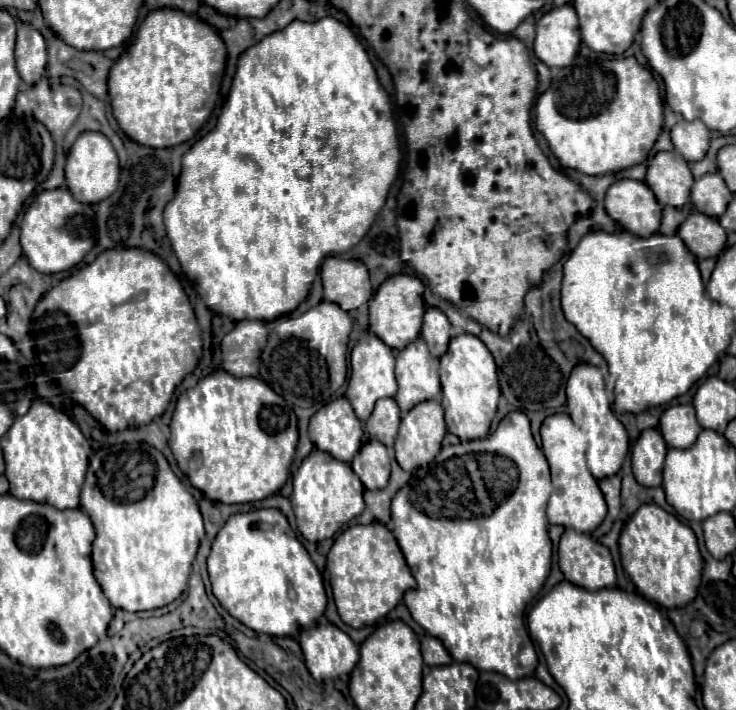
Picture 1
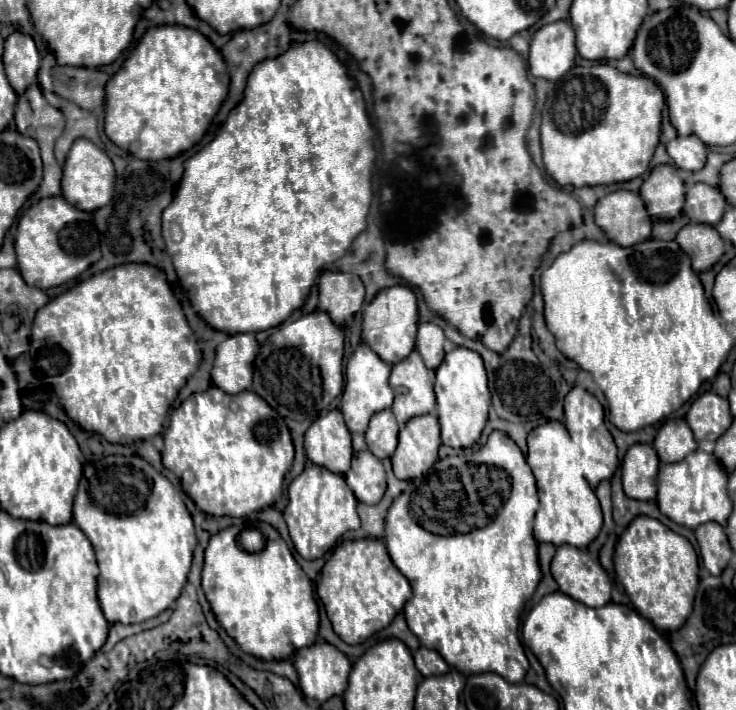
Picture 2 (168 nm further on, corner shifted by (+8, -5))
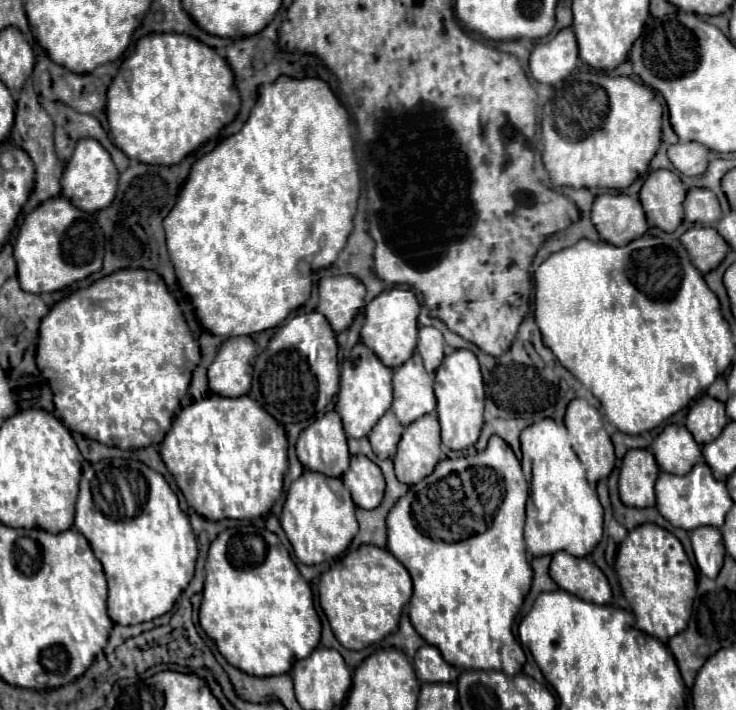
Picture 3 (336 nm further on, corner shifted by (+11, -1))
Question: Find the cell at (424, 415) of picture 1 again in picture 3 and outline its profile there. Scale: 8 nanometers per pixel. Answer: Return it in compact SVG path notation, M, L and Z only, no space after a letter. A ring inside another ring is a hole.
M435 413L423 415L409 423L401 435L395 455L395 475L405 485L415 485L427 477L441 455L439 421Z

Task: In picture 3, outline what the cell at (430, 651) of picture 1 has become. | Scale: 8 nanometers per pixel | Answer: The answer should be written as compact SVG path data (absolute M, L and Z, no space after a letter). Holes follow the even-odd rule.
M423 645L415 659L415 673L421 683L425 681L451 681L451 665L441 657L439 649L433 645Z

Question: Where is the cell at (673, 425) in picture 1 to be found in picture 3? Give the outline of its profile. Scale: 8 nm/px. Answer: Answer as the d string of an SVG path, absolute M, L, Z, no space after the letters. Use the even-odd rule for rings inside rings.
M667 425L651 445L653 455L661 469L669 469L669 473L689 473L689 465L695 465L701 459L701 449L693 441L693 435L685 429L685 425Z

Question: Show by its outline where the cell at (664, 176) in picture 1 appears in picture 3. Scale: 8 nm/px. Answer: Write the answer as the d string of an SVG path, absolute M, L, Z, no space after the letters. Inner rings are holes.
M669 169L651 171L639 193L649 225L667 233L675 231L683 219L685 193L687 189L677 173Z

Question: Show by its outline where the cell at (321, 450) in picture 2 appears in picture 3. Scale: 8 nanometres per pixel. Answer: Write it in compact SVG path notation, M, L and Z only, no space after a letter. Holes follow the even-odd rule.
M335 411L325 413L301 431L297 439L299 461L329 477L341 477L349 469L347 437L341 425L341 417Z

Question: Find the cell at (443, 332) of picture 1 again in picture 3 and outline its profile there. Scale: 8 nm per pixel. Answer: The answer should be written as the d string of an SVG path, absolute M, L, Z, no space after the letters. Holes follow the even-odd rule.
M419 327L417 351L423 357L427 373L435 373L445 355L445 341L441 337L441 331L435 327Z

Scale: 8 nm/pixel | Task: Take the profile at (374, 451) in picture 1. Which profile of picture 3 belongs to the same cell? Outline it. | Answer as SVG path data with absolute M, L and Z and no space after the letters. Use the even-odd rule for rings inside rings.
M353 455L349 471L341 477L351 497L361 509L375 509L381 503L385 481L381 469L365 455Z

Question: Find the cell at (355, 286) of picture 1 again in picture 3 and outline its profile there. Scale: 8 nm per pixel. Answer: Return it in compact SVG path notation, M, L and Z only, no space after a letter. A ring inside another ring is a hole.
M331 275L331 277L321 277L321 281L319 281L317 311L327 317L329 325L333 327L335 333L341 333L351 325L357 311L365 305L363 299L365 299L365 285L359 279L355 279L353 275Z

